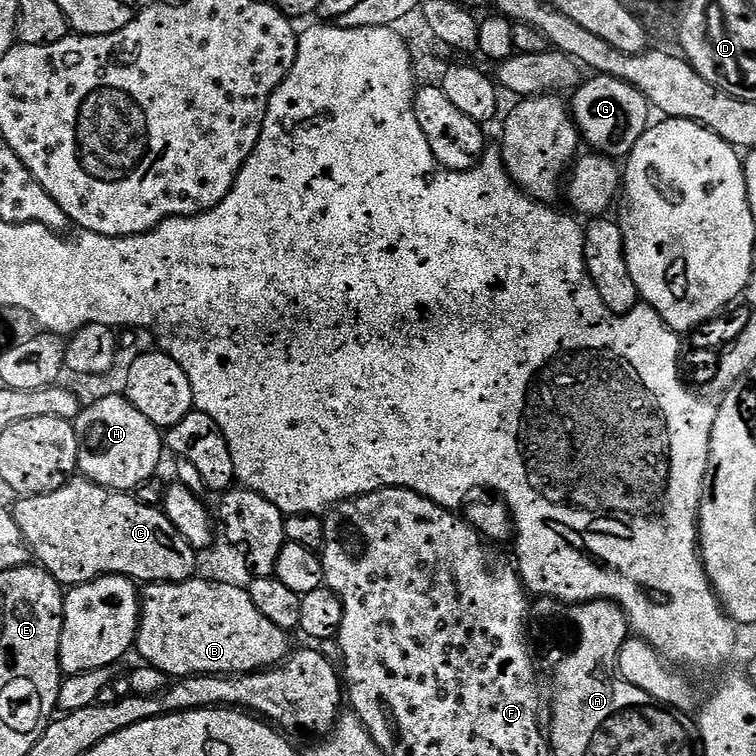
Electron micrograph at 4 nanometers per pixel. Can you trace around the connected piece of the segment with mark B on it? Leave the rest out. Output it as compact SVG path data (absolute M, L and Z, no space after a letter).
M193 578L183 580L180 584L149 584L145 583L142 588L140 598L140 627L136 630L135 651L140 651L140 660L145 665L152 665L165 673L168 678L183 678L185 676L242 676L246 672L262 672L266 668L273 668L275 664L280 663L285 656L289 655L288 648L289 633L283 632L270 618L265 618L254 606L250 598L247 587L238 585L223 585L220 582L210 582Z

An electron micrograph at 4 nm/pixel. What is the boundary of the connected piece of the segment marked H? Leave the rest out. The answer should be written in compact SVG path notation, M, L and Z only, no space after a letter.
M104 396L92 405L81 407L75 420L78 446L79 475L83 479L94 482L100 488L108 488L111 492L135 493L142 482L153 479L157 475L156 467L160 464L160 455L165 455L166 440L161 429L155 428L141 414L127 396Z

